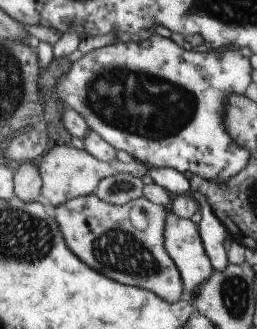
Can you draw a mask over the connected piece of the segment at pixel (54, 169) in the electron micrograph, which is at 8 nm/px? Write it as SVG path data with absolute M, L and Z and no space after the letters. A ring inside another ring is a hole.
M53 146L36 162L39 176L41 178L40 194L48 201L53 208L61 206L67 200L89 196L93 194L97 184L108 176L115 174L129 174L133 177L141 178L147 174L148 167L135 160L128 164L123 164L119 160L111 162L101 162L90 156L85 150L77 150L73 146Z

